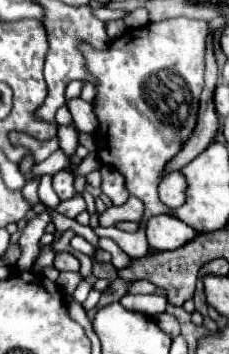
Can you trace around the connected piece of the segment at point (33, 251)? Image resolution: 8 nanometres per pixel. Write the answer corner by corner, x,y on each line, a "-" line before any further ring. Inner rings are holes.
44,211
41,215
37,215
33,221
29,221
27,227
21,231
21,239
19,239
21,257
17,261
17,267
21,267
21,271
27,269
27,267
31,267
33,259
39,255
39,251
41,251
39,241
43,237
43,229
47,227
49,219
51,219
49,213

